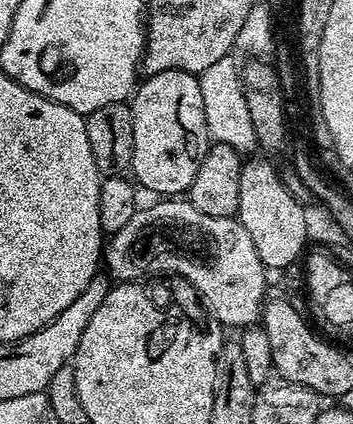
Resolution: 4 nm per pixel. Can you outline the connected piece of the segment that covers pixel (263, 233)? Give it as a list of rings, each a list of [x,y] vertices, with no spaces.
[[[257,156],[243,160],[240,171],[240,203],[236,219],[244,227],[244,231],[248,231],[248,236],[256,247],[256,255],[260,255],[267,270],[286,269],[298,256],[303,256],[302,248],[307,248],[308,245],[303,207],[281,182],[279,166],[265,156]]]

